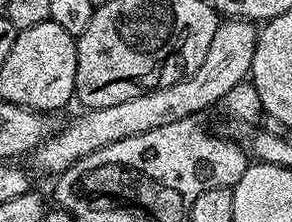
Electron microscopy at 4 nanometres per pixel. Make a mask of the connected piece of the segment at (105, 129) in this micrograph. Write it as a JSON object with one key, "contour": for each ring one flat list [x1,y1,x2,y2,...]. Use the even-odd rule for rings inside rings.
{"contour":[[225,18,214,33,214,41,210,41,210,53,206,53,206,61,196,70,196,74,169,87,142,93,142,97,130,97,130,101,122,101,122,105,85,110,83,112,85,115,70,120,57,135,55,132,36,148,34,158,37,165,45,167,53,177,59,177,82,157,112,142,144,134,148,130,170,125,171,122,199,116,199,111,214,106,219,99,220,102,227,100,230,89,234,89,249,78,257,34,258,27,255,22]]}

